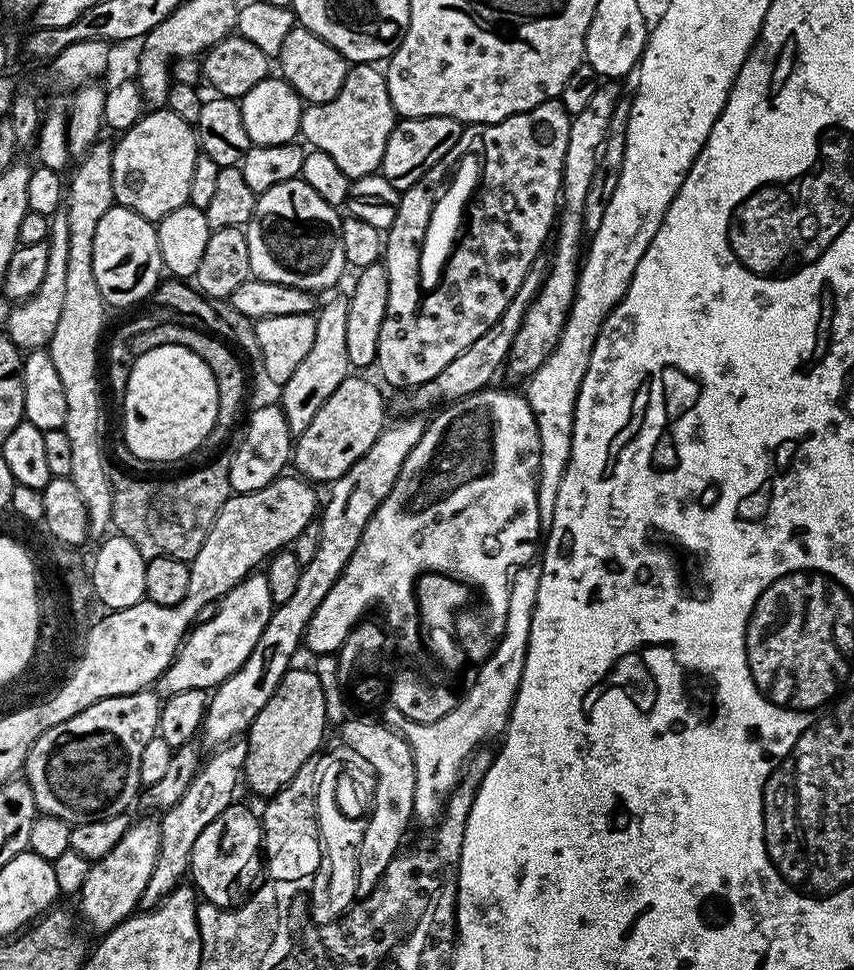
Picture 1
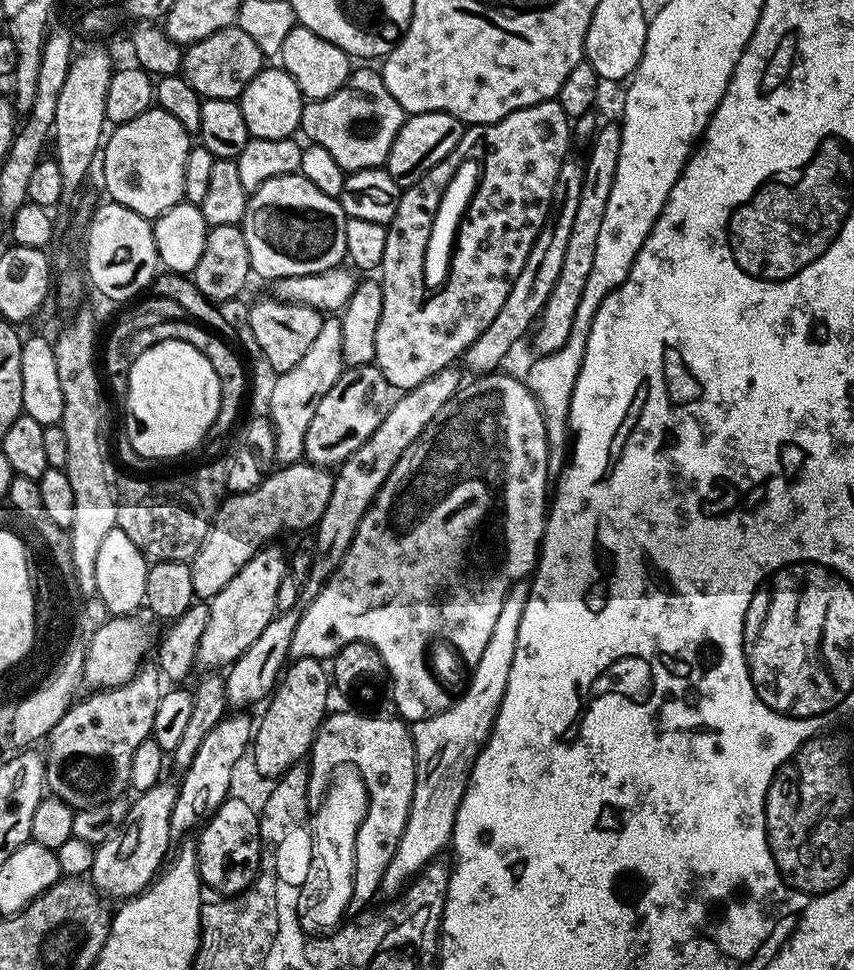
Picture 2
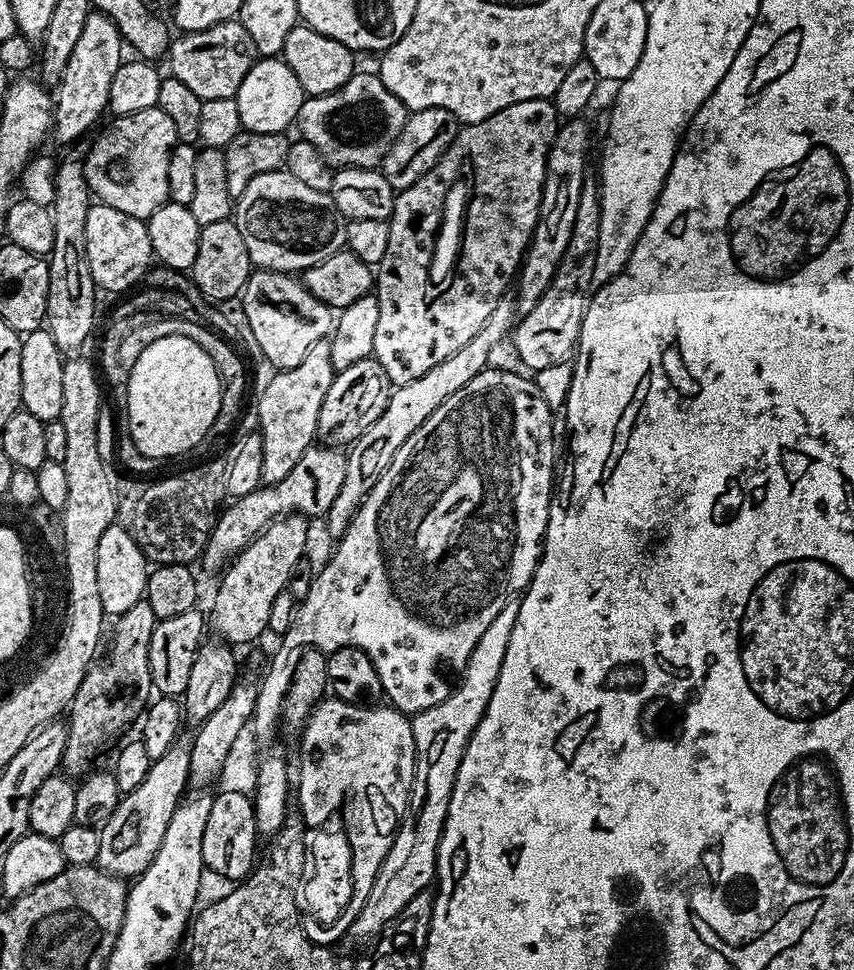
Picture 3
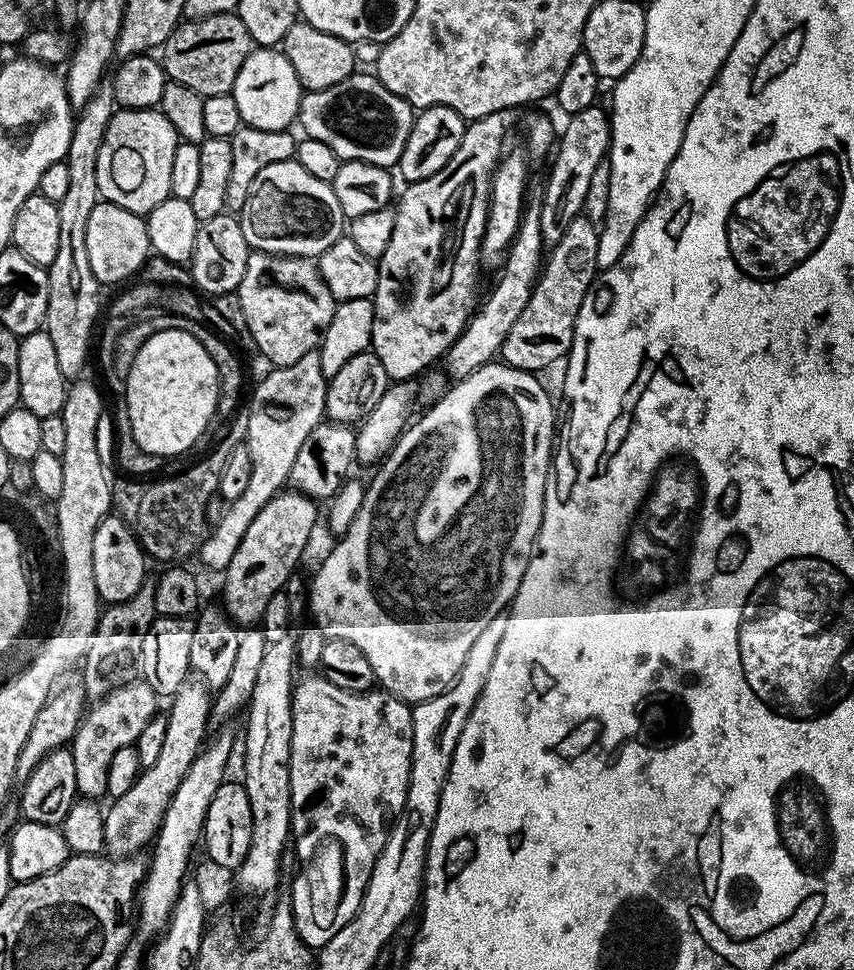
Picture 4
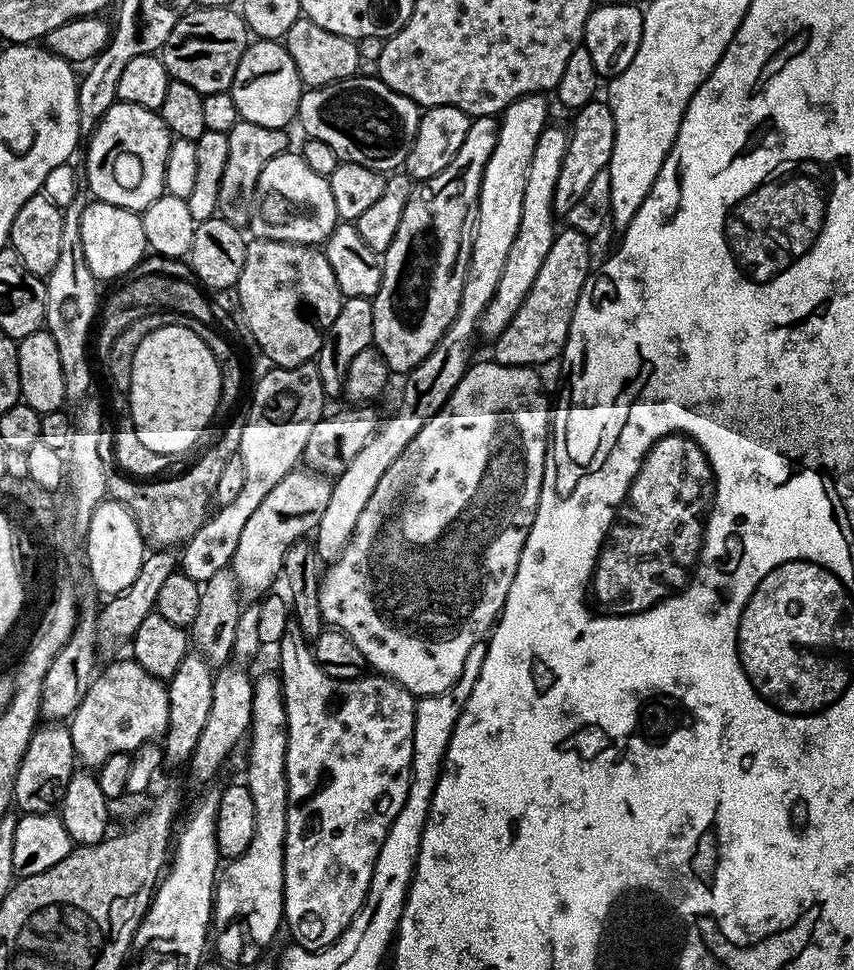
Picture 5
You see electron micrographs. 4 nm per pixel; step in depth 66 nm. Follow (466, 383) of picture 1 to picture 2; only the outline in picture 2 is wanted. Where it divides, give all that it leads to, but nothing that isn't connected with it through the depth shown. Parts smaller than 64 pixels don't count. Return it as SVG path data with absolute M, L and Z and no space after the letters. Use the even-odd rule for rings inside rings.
M569 158L562 162L562 170L558 170L558 179L554 181L552 205L548 211L542 230L538 230L538 238L534 238L534 246L530 246L530 254L526 258L518 278L514 278L514 286L510 286L510 294L506 294L506 302L502 302L502 310L494 318L494 322L484 324L478 338L462 354L462 361L477 377L486 376L497 371L496 368L504 360L504 355L529 335L535 321L540 318L540 311L546 306L554 286L558 282L558 274L562 274L562 261L566 255L566 246L570 242L570 230L574 226L574 214L578 210L578 194L582 194L584 166L578 159Z

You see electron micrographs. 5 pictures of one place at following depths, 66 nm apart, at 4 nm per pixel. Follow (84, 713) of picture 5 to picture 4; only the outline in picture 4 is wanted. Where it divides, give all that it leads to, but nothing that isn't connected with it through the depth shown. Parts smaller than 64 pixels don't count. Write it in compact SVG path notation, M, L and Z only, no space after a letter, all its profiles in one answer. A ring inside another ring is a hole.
M136 678L120 688L114 688L108 695L97 699L96 704L87 709L86 715L80 721L80 729L70 741L70 751L74 758L74 774L76 775L76 790L84 798L100 798L108 791L106 774L110 770L110 758L123 748L135 745L138 734L146 730L152 717L157 715L158 697L150 685L143 679Z

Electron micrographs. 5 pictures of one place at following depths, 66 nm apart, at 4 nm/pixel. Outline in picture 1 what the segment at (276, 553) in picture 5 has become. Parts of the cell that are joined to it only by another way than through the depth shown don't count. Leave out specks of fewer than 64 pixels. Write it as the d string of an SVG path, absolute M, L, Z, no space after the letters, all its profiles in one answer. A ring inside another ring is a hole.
M248 575L238 582L218 601L215 614L201 619L183 638L172 664L158 681L161 697L167 698L191 688L214 690L250 658L250 650L258 646L258 638L262 638L262 630L266 630L274 607L268 577L258 575Z

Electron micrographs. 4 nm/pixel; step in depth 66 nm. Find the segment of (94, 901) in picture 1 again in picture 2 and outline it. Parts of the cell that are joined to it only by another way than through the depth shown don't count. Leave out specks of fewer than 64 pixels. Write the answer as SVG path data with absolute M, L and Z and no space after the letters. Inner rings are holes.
M161 782L150 790L139 793L135 797L136 801L129 806L128 813L123 813L116 833L95 845L96 853L90 879L101 896L113 896L116 902L123 902L140 895L156 879L169 855L168 843L173 843L174 840L170 830L170 814L174 810L176 789L175 783Z

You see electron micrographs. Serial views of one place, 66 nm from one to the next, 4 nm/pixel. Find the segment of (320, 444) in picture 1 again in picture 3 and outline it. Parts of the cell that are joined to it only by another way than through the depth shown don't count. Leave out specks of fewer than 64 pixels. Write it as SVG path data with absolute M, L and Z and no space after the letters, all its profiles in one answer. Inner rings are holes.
M375 358L346 366L346 370L337 372L330 382L330 390L326 390L326 398L322 398L322 410L318 410L317 437L328 446L352 445L362 433L370 430L370 426L374 426L374 422L378 422L382 410L386 410L393 387L390 378L386 378L386 370L382 370Z

